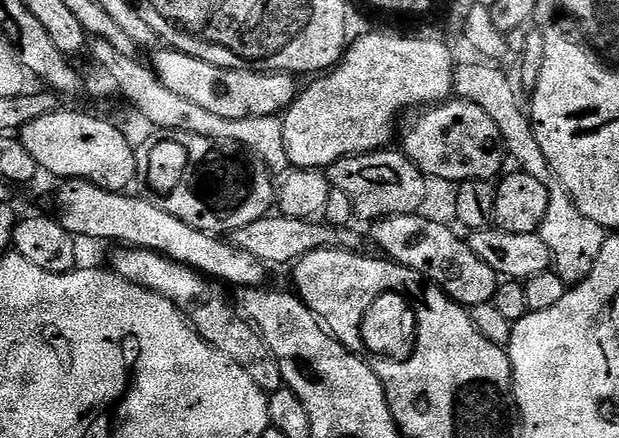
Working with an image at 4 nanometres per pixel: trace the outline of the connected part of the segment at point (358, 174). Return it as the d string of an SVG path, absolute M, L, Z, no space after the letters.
M381 150L362 156L347 156L326 169L333 188L342 190L350 198L353 213L367 222L384 220L387 216L410 216L419 213L422 194L426 194L426 178L403 151Z

